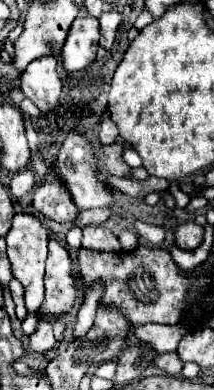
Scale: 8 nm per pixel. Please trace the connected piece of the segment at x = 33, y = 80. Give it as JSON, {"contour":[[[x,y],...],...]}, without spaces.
{"contour":[[[49,55],[29,63],[19,79],[19,89],[41,111],[53,111],[59,103],[59,95],[63,89],[57,59],[51,59]]]}

